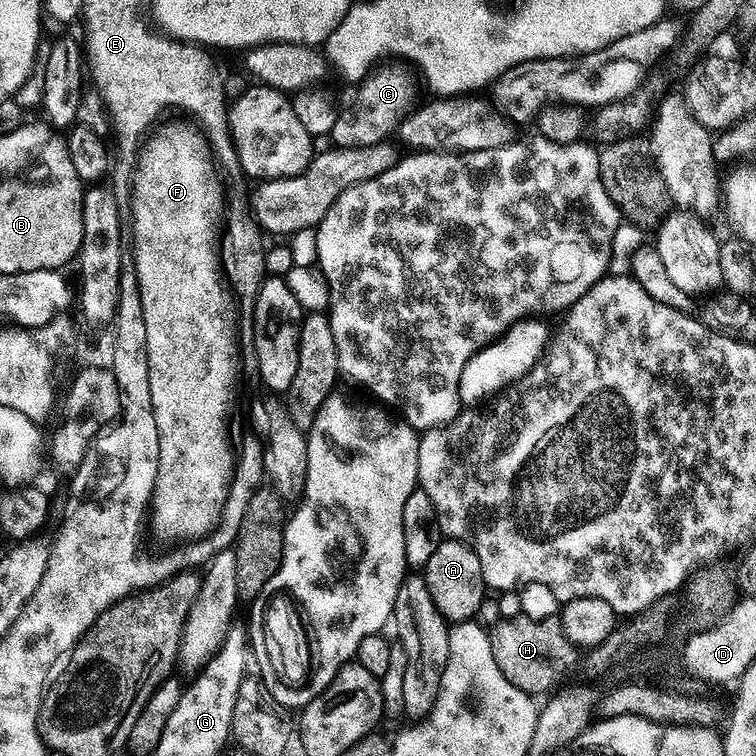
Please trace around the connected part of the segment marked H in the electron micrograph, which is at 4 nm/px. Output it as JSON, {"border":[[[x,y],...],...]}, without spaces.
{"border":[[[525,613],[496,620],[489,631],[491,650],[507,680],[524,692],[537,694],[550,689],[571,667],[577,665],[577,647],[563,632],[557,615],[532,619]]]}

